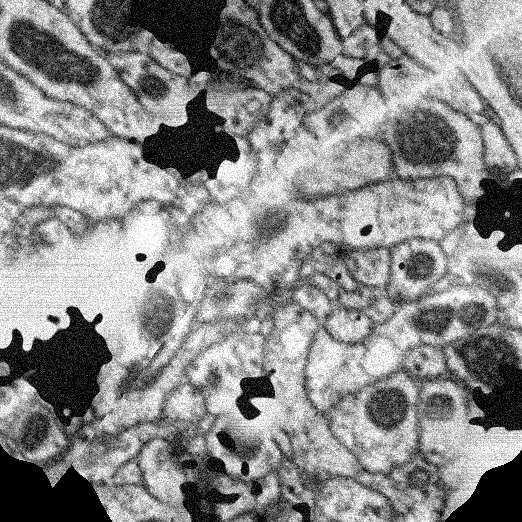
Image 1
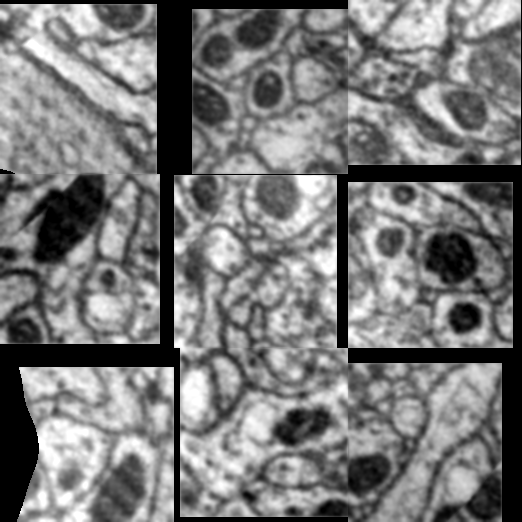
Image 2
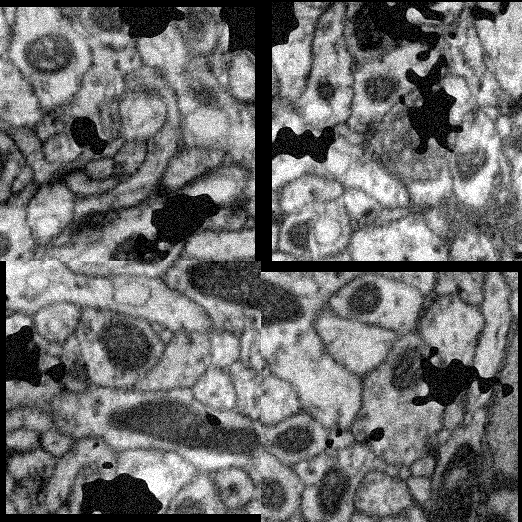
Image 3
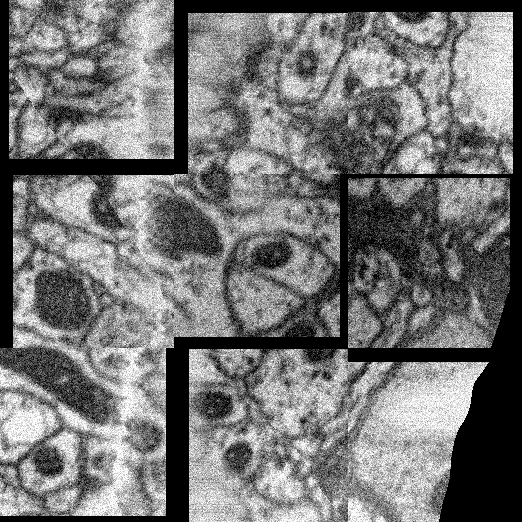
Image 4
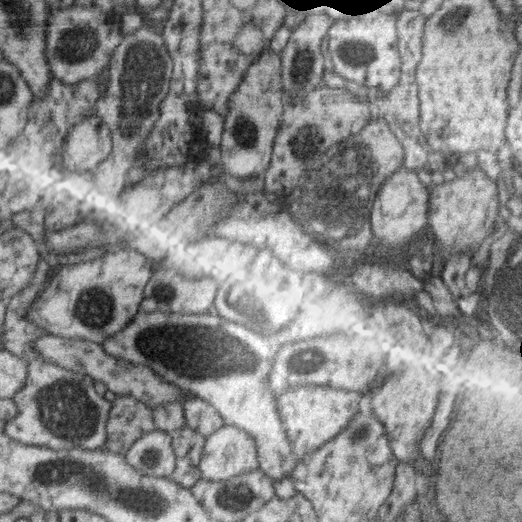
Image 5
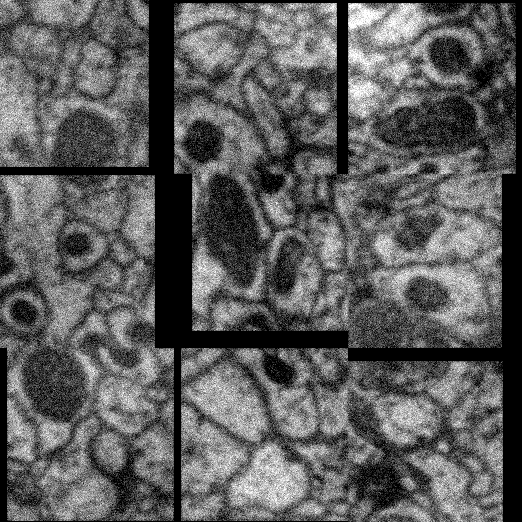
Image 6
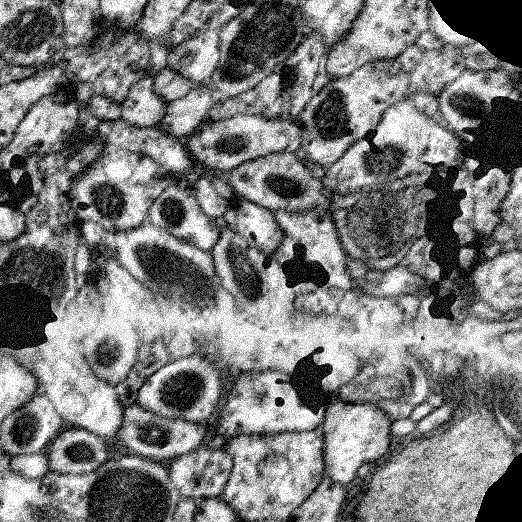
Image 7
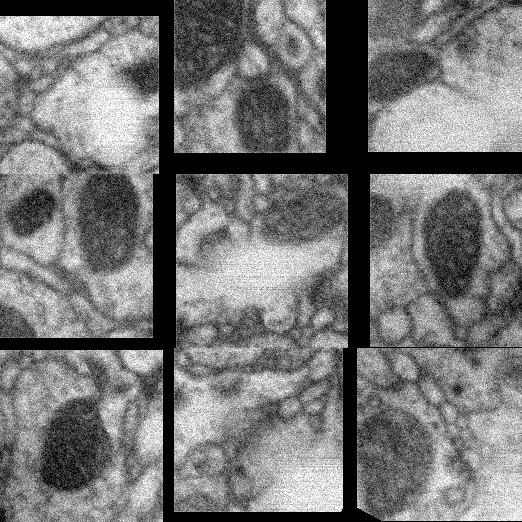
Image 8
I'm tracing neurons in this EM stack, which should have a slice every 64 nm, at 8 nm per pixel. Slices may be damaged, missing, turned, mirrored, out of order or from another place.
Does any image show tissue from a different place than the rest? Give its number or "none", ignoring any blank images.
8

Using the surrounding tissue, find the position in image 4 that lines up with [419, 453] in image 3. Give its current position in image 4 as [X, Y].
[306, 429]

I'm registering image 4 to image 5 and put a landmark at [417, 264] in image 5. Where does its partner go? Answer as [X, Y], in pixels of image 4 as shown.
[412, 219]

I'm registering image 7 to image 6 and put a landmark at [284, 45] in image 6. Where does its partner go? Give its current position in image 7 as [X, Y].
[105, 71]

